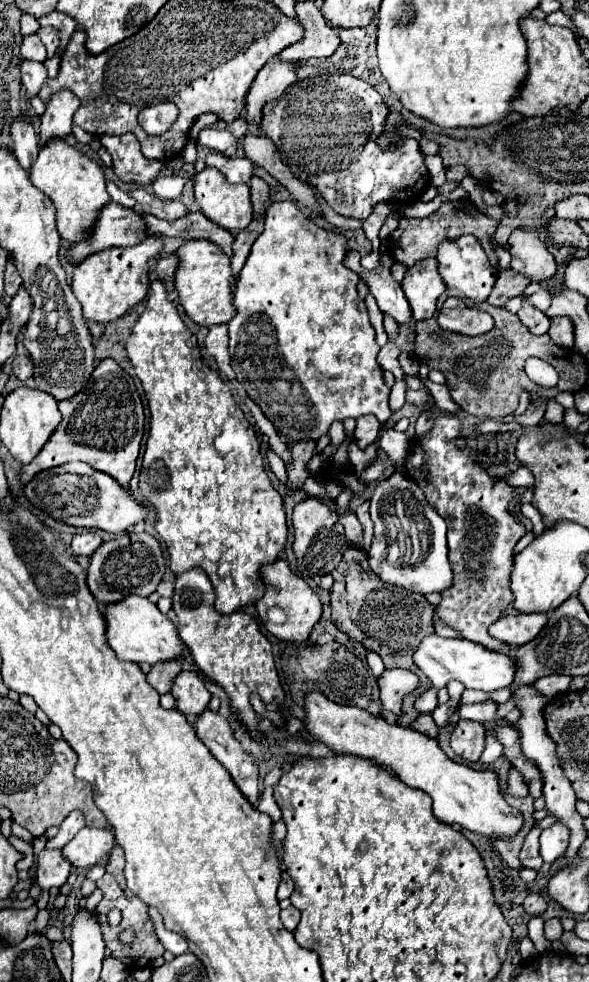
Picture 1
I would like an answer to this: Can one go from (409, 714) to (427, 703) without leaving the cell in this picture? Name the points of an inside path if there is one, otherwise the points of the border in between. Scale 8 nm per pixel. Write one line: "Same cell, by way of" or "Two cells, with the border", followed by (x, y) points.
Two cells, with the border (421, 715), (415, 707), (416, 699), (431, 688), (431, 682), (422, 674)

